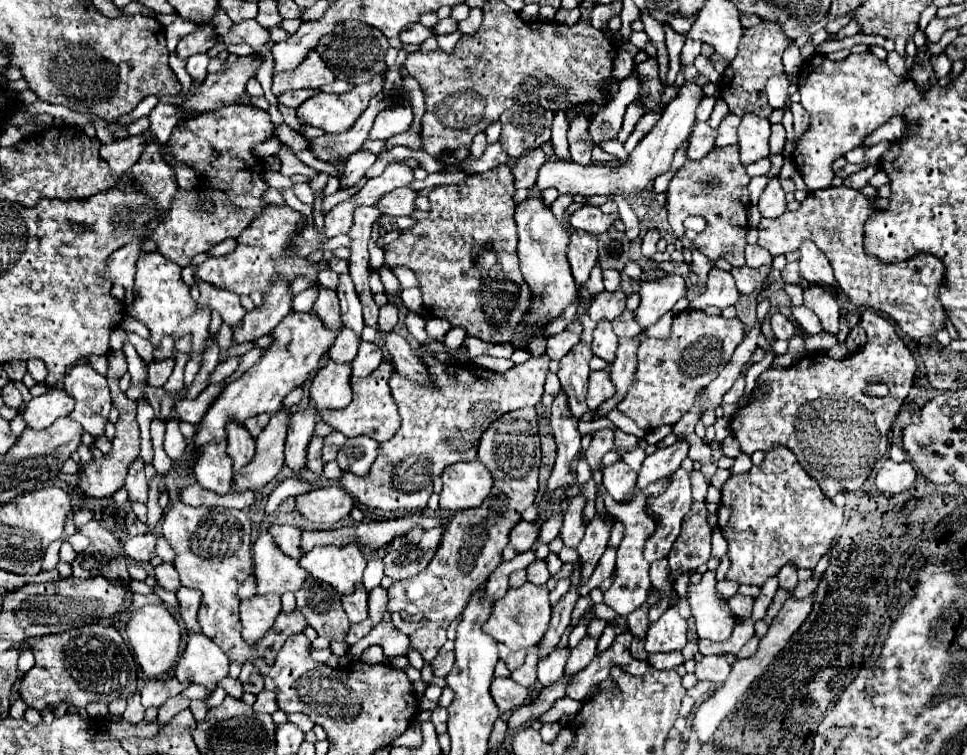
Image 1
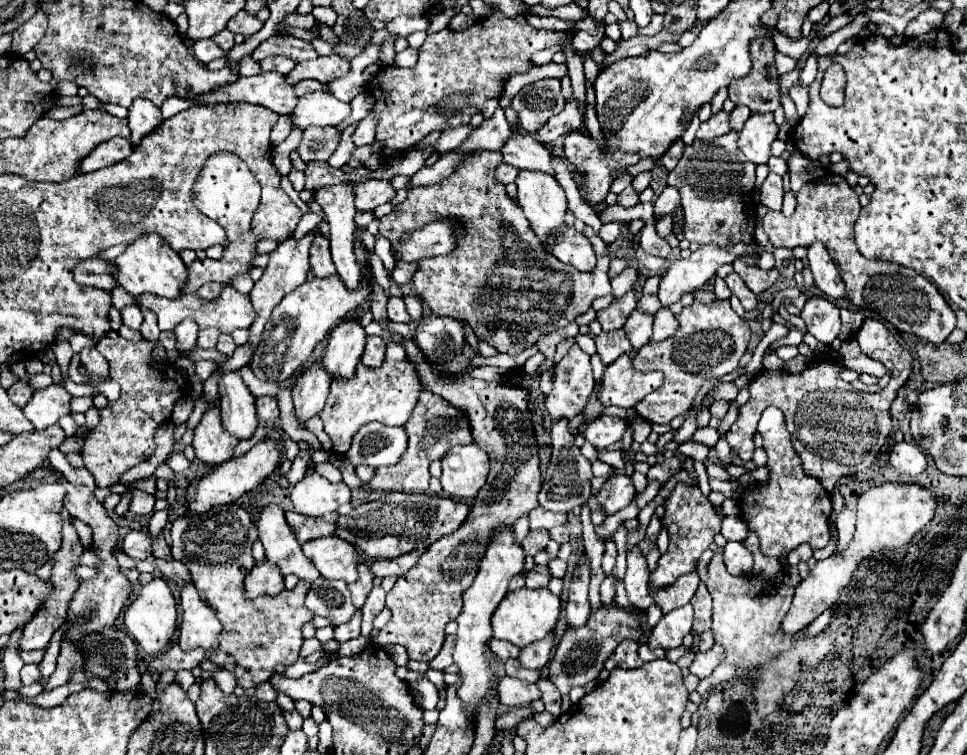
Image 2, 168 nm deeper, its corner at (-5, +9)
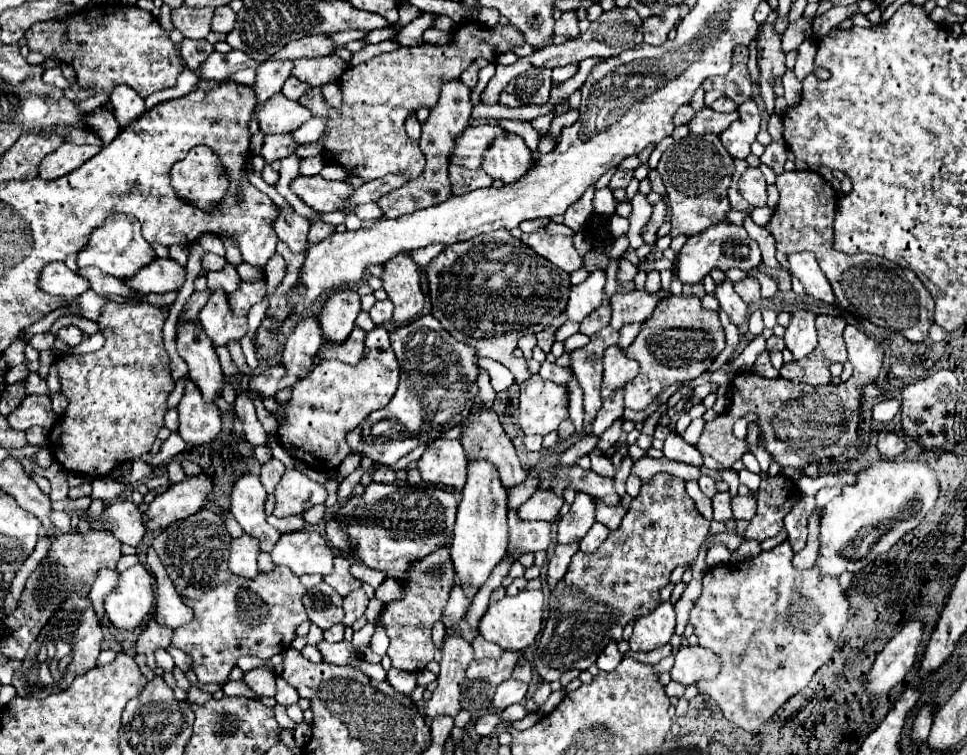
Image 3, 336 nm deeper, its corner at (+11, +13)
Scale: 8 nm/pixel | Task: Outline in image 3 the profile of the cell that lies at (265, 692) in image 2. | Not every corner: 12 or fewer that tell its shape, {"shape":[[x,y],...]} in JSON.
{"shape":[[268,665],[244,673],[258,697],[276,695],[276,677]]}

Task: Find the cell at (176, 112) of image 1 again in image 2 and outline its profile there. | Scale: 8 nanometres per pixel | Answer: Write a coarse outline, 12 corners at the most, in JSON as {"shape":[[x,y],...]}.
{"shape":[[284,75],[240,77],[206,93],[188,95],[202,107],[248,101],[278,115],[298,101]]}

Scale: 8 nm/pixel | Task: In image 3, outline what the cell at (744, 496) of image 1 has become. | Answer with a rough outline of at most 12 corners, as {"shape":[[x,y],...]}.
{"shape":[[788,477],[764,479],[746,537],[774,537],[800,489]]}

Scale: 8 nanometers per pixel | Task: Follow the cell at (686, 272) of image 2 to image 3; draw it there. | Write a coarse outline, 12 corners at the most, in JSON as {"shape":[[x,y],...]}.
{"shape":[[716,223],[680,251],[678,277],[700,283],[712,269],[762,263],[744,227]]}

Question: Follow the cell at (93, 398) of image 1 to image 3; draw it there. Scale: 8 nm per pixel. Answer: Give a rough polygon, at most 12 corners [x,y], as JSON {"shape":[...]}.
{"shape":[[64,325],[58,337],[68,345],[82,341],[82,331],[74,325]]}

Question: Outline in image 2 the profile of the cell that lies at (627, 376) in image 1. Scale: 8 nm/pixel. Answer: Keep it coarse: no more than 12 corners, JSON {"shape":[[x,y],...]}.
{"shape":[[628,315],[624,331],[638,353],[652,337],[652,315]]}

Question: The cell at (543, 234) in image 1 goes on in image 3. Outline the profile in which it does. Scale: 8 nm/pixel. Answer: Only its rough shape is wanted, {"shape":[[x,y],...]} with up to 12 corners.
{"shape":[[516,133],[496,137],[482,169],[512,183],[532,167],[530,149]]}

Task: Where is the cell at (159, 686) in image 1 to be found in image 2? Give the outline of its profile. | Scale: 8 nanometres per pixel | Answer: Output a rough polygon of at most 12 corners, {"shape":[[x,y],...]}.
{"shape":[[172,645],[150,661],[148,671],[192,671],[204,651]]}

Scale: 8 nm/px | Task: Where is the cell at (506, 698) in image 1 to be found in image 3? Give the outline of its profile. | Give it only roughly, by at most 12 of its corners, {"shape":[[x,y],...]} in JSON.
{"shape":[[506,679],[496,689],[494,709],[524,703],[528,685]]}

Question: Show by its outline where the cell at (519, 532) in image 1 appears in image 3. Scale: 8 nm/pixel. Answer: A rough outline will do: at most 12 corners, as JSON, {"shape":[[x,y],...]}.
{"shape":[[538,489],[520,509],[524,521],[554,521],[564,497]]}

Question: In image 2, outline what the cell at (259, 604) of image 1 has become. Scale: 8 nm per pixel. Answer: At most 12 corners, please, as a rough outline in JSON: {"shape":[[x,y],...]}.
{"shape":[[256,563],[246,577],[244,597],[276,597],[284,577],[272,563]]}

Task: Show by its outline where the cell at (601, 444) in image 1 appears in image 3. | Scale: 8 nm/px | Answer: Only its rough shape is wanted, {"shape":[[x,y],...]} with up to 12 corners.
{"shape":[[624,387],[610,395],[592,423],[602,435],[624,415]]}

